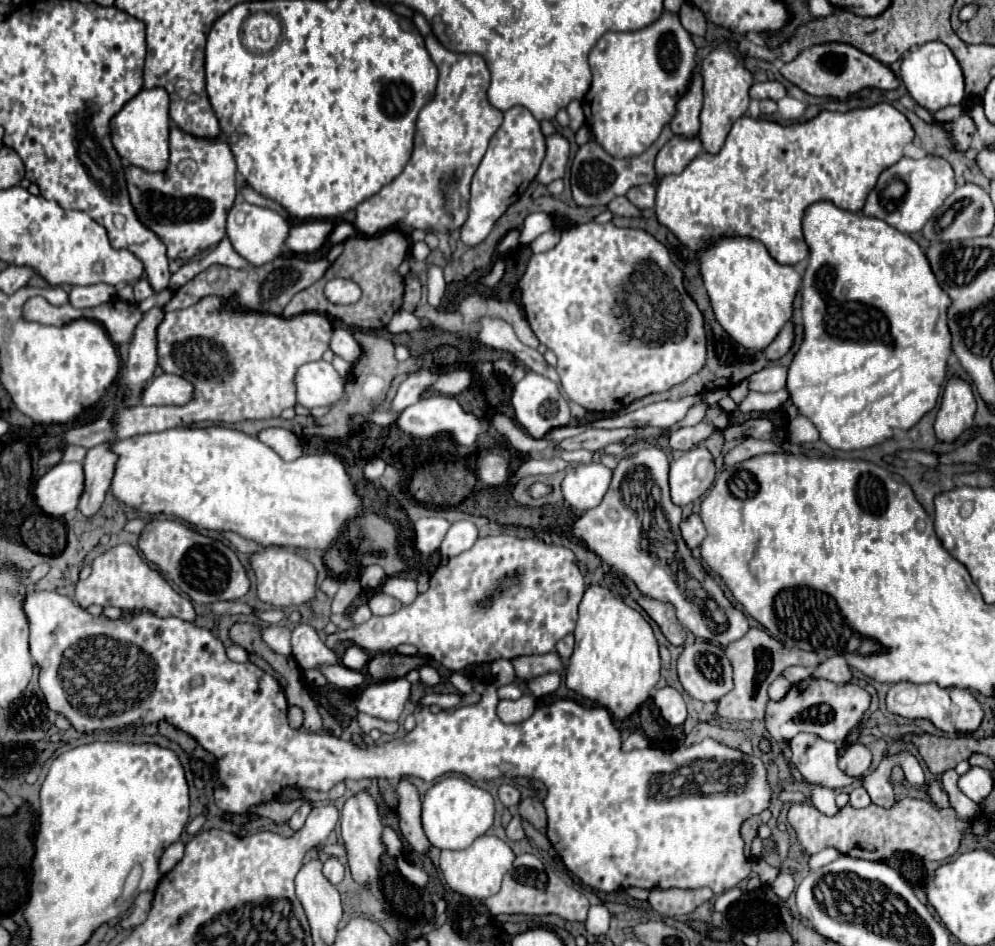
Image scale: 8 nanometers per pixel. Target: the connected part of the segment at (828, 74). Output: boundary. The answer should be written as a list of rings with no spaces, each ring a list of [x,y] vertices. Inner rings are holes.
[[[825,43],[805,49],[795,61],[781,67],[781,75],[809,95],[837,97],[841,101],[867,87],[881,91],[893,91],[899,87],[899,77],[887,65],[847,43]]]

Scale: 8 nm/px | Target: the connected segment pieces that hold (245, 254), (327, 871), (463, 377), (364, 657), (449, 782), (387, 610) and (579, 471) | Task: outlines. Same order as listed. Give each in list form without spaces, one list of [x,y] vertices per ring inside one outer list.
[[[241,201],[231,207],[227,217],[227,237],[231,239],[233,249],[249,263],[249,267],[261,267],[277,259],[285,247],[289,235],[289,223],[275,211],[251,205]]]
[[[329,857],[329,859],[325,861],[325,865],[323,865],[323,875],[325,875],[333,885],[337,885],[337,883],[343,879],[343,875],[345,875],[345,865],[343,865],[339,859]]]
[[[454,369],[453,371],[441,373],[437,377],[437,381],[431,385],[431,389],[437,391],[437,393],[441,393],[441,395],[455,397],[461,391],[465,391],[469,387],[469,383],[471,383],[469,371],[465,371],[465,369]]]
[[[349,645],[341,661],[343,661],[343,665],[349,667],[349,669],[365,669],[367,663],[371,661],[371,655],[369,655],[365,649],[357,647],[357,645]]]
[[[445,777],[437,781],[423,799],[423,831],[437,849],[465,849],[477,837],[485,835],[493,825],[493,797],[461,777]]]
[[[377,593],[375,597],[369,599],[369,607],[373,611],[373,615],[391,615],[395,611],[401,609],[401,603],[395,599],[395,597],[389,597],[389,595],[383,595],[383,593]]]
[[[587,463],[577,465],[575,473],[567,473],[561,491],[565,501],[575,511],[587,511],[591,507],[597,507],[607,493],[611,483],[611,469],[607,469],[601,463]]]

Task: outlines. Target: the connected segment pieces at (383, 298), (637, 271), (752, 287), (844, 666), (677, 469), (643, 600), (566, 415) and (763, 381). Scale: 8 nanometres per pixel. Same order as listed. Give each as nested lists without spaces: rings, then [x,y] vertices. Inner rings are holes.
[[[387,231],[387,233],[375,235],[375,237],[355,235],[355,237],[347,239],[339,259],[327,269],[327,273],[317,283],[299,291],[289,301],[289,305],[283,309],[281,317],[289,319],[289,317],[295,317],[295,315],[301,315],[307,311],[315,311],[315,313],[325,313],[333,319],[343,321],[349,327],[363,329],[363,331],[385,327],[389,317],[393,315],[393,311],[397,311],[401,307],[401,301],[403,301],[403,277],[399,277],[395,271],[401,265],[401,261],[405,259],[407,247],[409,247],[407,239],[397,231]],[[329,275],[343,275],[347,279],[353,279],[363,291],[361,299],[353,305],[335,305],[335,303],[327,301],[323,295],[323,287],[329,281]]]
[[[583,223],[583,225],[577,225],[577,227],[571,227],[571,229],[563,231],[561,241],[553,249],[545,251],[545,253],[531,255],[531,259],[527,263],[527,271],[519,282],[519,289],[521,292],[521,307],[529,325],[531,325],[531,329],[533,329],[533,333],[537,335],[537,339],[543,345],[547,345],[557,355],[557,367],[555,369],[561,377],[561,385],[563,385],[567,397],[571,401],[579,403],[581,407],[585,407],[587,411],[615,413],[617,405],[619,405],[619,409],[623,409],[631,401],[641,399],[645,395],[669,391],[671,387],[687,381],[693,373],[701,371],[707,363],[707,347],[705,347],[707,341],[705,341],[705,329],[703,329],[703,315],[695,307],[695,301],[689,299],[689,295],[685,293],[683,273],[677,265],[671,263],[667,247],[661,245],[647,231],[621,229],[621,227],[615,227],[613,223]]]
[[[723,237],[707,247],[699,261],[703,283],[721,327],[747,349],[767,349],[793,315],[793,301],[801,287],[799,273],[789,265],[779,265],[763,243],[749,237]]]
[[[843,657],[825,659],[819,667],[815,667],[813,675],[815,677],[823,677],[823,679],[833,681],[833,683],[849,683],[853,679],[851,667],[849,667],[849,663]]]
[[[695,447],[671,463],[671,499],[683,507],[707,493],[715,479],[715,463],[705,447]]]
[[[639,597],[637,603],[647,611],[647,615],[659,625],[661,633],[667,637],[667,641],[675,647],[685,645],[687,633],[683,629],[683,623],[679,623],[675,609],[671,607],[671,603],[659,601],[659,599],[651,599],[651,597]]]
[[[529,371],[513,389],[513,395],[511,395],[511,403],[513,403],[513,409],[515,409],[515,417],[517,421],[521,423],[521,427],[531,435],[531,437],[545,437],[549,431],[553,429],[559,429],[559,427],[565,427],[571,419],[571,411],[569,411],[569,405],[567,401],[561,397],[557,385],[539,375],[539,373],[533,373]]]
[[[771,365],[763,367],[763,371],[757,371],[755,375],[749,375],[747,383],[751,391],[773,393],[785,387],[785,379],[787,379],[787,369],[781,365]]]

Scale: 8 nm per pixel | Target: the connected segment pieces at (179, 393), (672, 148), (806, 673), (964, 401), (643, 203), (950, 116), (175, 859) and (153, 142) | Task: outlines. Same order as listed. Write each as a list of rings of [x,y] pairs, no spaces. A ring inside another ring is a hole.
[[[161,373],[141,391],[141,405],[183,405],[191,401],[193,385],[179,375]]]
[[[673,137],[669,143],[663,145],[663,149],[657,155],[655,161],[655,175],[657,179],[663,179],[663,175],[673,175],[683,171],[695,155],[703,151],[699,139],[683,139],[683,137]]]
[[[787,667],[787,671],[783,671],[783,677],[785,677],[789,683],[799,683],[801,679],[811,677],[811,671],[805,669],[805,667]]]
[[[951,379],[935,419],[937,441],[953,443],[963,431],[967,431],[973,425],[975,407],[971,387],[961,379]]]
[[[639,185],[627,193],[627,199],[633,201],[637,207],[653,207],[655,205],[655,187],[653,185]]]
[[[953,105],[953,107],[947,107],[947,109],[937,111],[935,117],[941,119],[941,121],[953,121],[953,119],[957,119],[963,111],[965,111],[965,105]]]
[[[181,841],[173,843],[161,857],[161,863],[159,863],[159,871],[165,875],[167,871],[171,871],[181,859],[183,859],[183,853],[185,853],[185,845]]]
[[[161,87],[143,89],[111,119],[111,137],[117,153],[125,163],[143,167],[145,171],[163,171],[163,167],[167,167],[169,129],[169,95]]]

